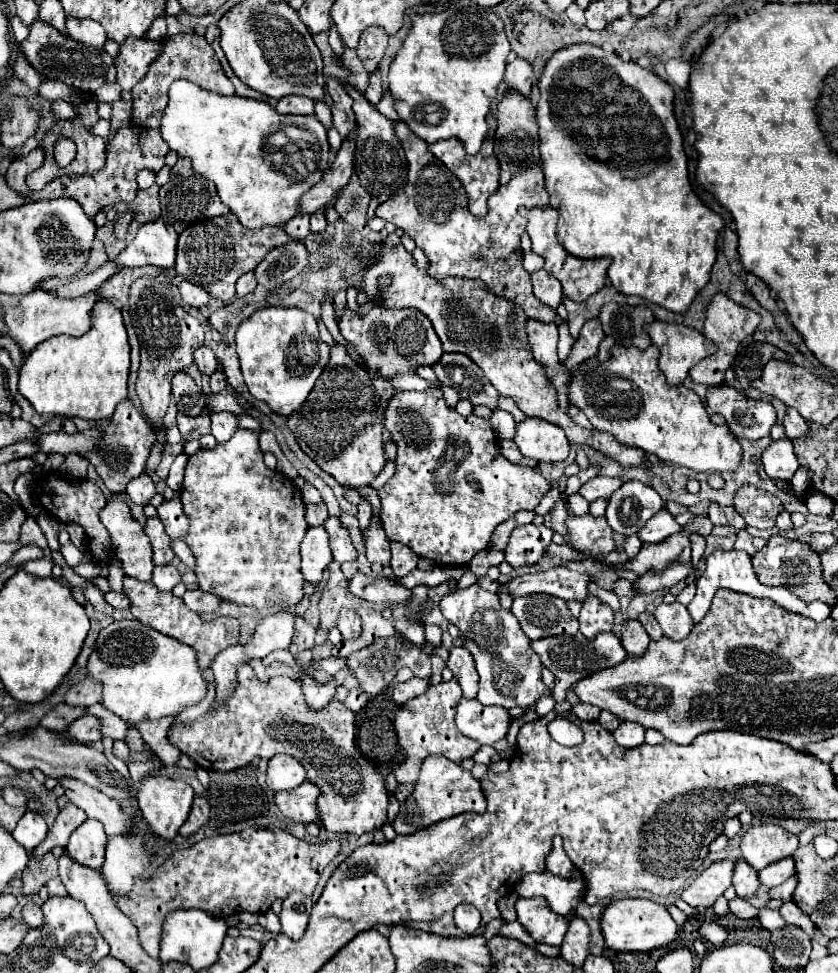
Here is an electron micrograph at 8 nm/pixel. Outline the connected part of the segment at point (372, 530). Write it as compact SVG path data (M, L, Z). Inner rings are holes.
M371 517L371 523L363 535L365 535L365 553L367 553L369 563L381 563L381 565L389 563L389 559L391 559L389 541L383 533L379 517Z

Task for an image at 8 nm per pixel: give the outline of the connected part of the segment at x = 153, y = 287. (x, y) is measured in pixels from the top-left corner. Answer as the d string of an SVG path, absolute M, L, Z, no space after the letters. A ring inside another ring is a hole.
M163 271L159 277L139 277L129 287L129 313L141 345L141 367L135 389L141 399L143 413L149 415L151 421L159 421L159 417L165 415L171 399L173 375L189 367L193 363L191 353L203 345L203 325L179 303L179 289L163 275Z

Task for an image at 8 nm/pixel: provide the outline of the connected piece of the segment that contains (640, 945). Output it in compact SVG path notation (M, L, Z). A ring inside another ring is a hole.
M623 899L611 901L601 915L601 933L605 945L615 951L651 951L665 947L677 937L677 923L671 919L667 909L649 899Z

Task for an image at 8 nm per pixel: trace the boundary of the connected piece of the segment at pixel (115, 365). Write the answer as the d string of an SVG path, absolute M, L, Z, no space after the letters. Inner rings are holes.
M107 299L97 301L91 311L91 329L83 337L53 337L31 351L19 371L19 393L41 415L67 415L93 421L107 421L115 407L127 399L129 377L129 343L121 311Z

